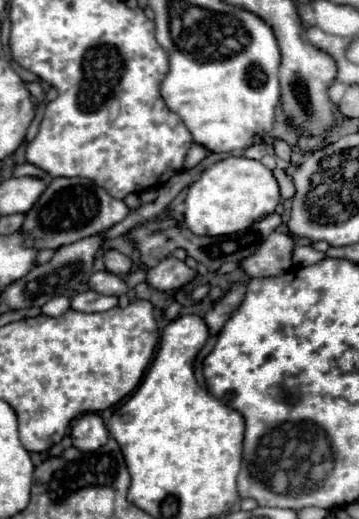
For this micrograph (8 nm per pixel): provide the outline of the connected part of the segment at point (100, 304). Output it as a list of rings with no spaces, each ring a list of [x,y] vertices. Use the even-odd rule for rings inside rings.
[[[95,290],[81,292],[71,300],[71,308],[79,310],[79,312],[103,312],[103,310],[111,310],[115,306],[117,306],[117,298],[115,296],[99,294]]]

